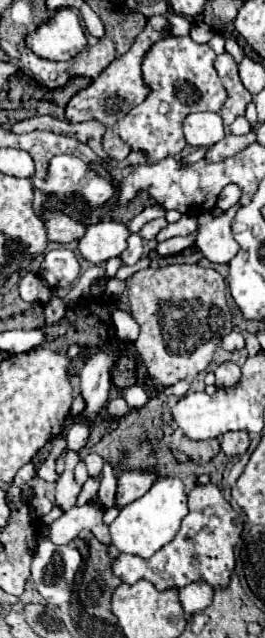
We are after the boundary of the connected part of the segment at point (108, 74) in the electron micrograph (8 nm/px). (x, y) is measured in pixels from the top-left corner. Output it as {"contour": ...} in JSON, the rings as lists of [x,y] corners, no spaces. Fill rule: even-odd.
{"contour":[[[153,17],[149,19],[145,31],[135,39],[133,47],[129,49],[129,53],[125,53],[123,57],[115,59],[109,67],[105,67],[101,71],[101,75],[87,87],[87,89],[81,89],[65,107],[65,119],[69,123],[83,123],[83,121],[91,121],[91,119],[97,119],[99,123],[105,125],[105,135],[103,135],[103,151],[113,159],[113,161],[123,161],[127,155],[129,155],[129,147],[119,139],[115,137],[113,133],[113,125],[117,119],[121,119],[129,109],[133,109],[135,105],[139,105],[141,101],[145,101],[149,89],[145,89],[145,83],[143,83],[143,77],[141,77],[141,61],[145,57],[145,53],[151,49],[151,45],[155,41],[159,41],[161,37],[167,35],[167,27],[169,23],[165,21],[165,17]]]}

